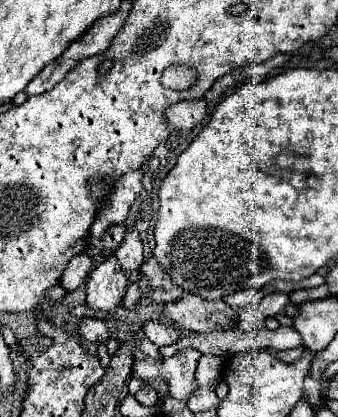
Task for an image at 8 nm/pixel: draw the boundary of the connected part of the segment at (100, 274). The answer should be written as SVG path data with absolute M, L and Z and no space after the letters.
M110 254L98 268L92 270L86 284L86 306L92 310L114 310L126 294L126 276L118 268L118 260Z

